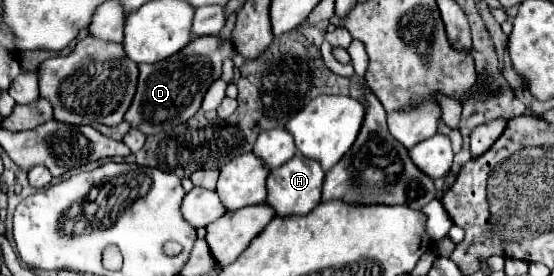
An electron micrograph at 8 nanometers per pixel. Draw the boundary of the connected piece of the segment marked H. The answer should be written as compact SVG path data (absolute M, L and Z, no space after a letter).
M296 154L292 160L274 168L268 176L268 198L266 202L276 210L276 216L292 216L292 214L306 214L320 204L322 196L322 182L324 170L316 160L308 160L302 154Z

